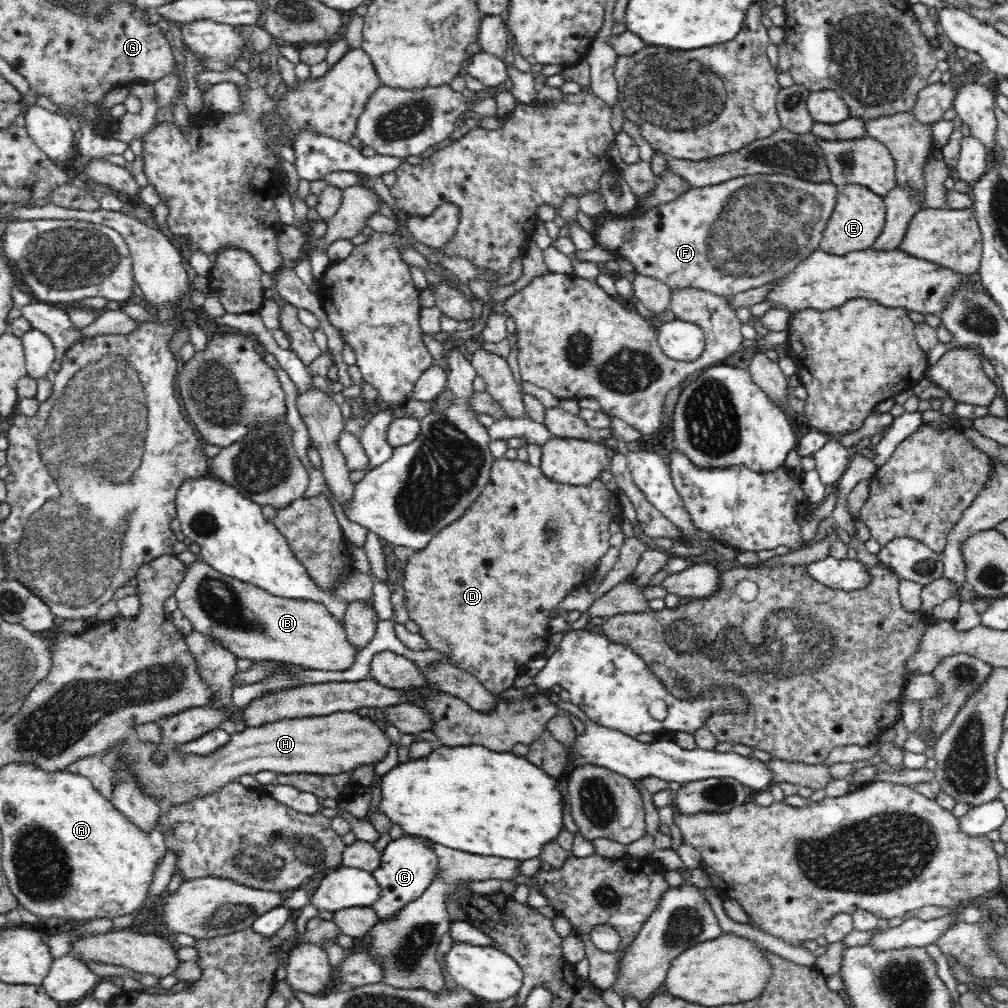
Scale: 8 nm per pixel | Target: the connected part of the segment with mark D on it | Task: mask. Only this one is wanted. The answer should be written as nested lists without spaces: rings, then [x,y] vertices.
[[[507,458],[495,459],[492,463],[490,480],[488,480],[488,484],[484,486],[484,490],[480,492],[480,496],[476,498],[476,502],[472,502],[472,506],[468,508],[468,511],[464,512],[464,516],[462,516],[462,518],[458,518],[456,522],[452,522],[450,526],[440,529],[440,532],[434,535],[434,538],[430,540],[426,548],[422,548],[422,550],[416,551],[412,554],[412,556],[408,557],[406,566],[404,566],[403,569],[404,578],[402,578],[402,586],[404,586],[403,596],[405,596],[405,606],[409,612],[409,620],[415,622],[418,625],[418,628],[420,628],[419,633],[424,637],[424,640],[426,640],[426,646],[428,646],[428,649],[436,650],[444,654],[444,656],[446,656],[446,663],[454,664],[454,667],[458,667],[465,672],[470,673],[470,675],[474,676],[474,678],[476,678],[492,695],[497,697],[501,696],[508,688],[514,687],[514,681],[516,678],[525,674],[527,664],[530,660],[536,659],[537,657],[545,657],[545,651],[549,643],[548,639],[550,635],[548,624],[550,624],[553,617],[557,615],[560,602],[566,598],[566,595],[579,587],[585,586],[585,583],[589,580],[590,576],[596,571],[600,558],[602,558],[602,556],[604,556],[604,554],[606,554],[608,549],[611,547],[610,543],[608,543],[610,538],[610,528],[608,526],[611,521],[614,521],[617,513],[619,512],[621,513],[622,509],[620,507],[620,503],[617,501],[616,493],[606,488],[600,478],[592,480],[592,482],[587,485],[574,486],[571,484],[562,484],[554,482],[547,476],[544,476],[543,470],[540,467],[532,466],[532,464],[528,461],[523,462],[518,459],[510,460]]]

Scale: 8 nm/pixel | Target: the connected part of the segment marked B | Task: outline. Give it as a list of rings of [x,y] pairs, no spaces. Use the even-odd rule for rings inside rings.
[[[199,559],[186,565],[184,580],[180,581],[174,595],[178,602],[177,608],[190,620],[193,630],[211,636],[230,653],[238,656],[238,659],[250,659],[253,662],[278,661],[303,669],[344,672],[354,664],[359,652],[354,645],[349,644],[344,622],[335,618],[323,604],[272,596],[253,584],[224,576]]]

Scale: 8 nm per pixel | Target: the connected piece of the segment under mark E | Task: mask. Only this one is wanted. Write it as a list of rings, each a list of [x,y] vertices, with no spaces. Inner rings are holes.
[[[858,184],[839,186],[836,205],[823,233],[819,249],[828,254],[844,256],[848,252],[873,246],[885,226],[886,204],[884,198]]]

